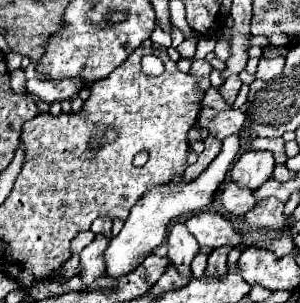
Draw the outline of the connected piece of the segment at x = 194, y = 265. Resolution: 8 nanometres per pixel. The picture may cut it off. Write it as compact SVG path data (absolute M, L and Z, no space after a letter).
M198 251L195 255L192 263L191 263L191 271L194 278L205 278L207 275L205 274L205 270L207 267L207 259L208 256Z

